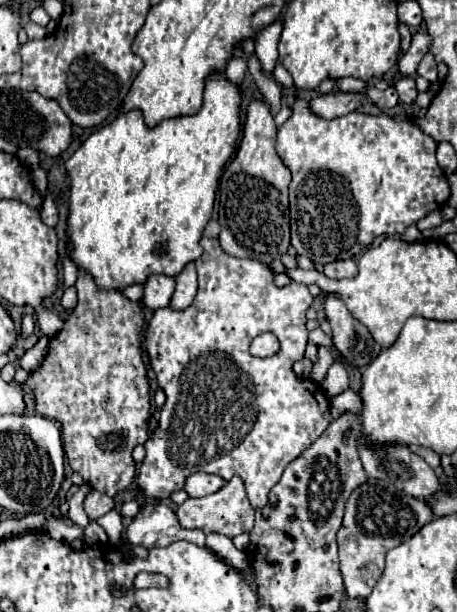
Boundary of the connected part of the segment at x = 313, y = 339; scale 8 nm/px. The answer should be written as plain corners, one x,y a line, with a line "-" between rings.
317,327
316,329
309,332
309,338
308,341
310,343
313,343
317,346
325,346
327,348
333,348
334,345
332,342
331,337
326,335
320,327

